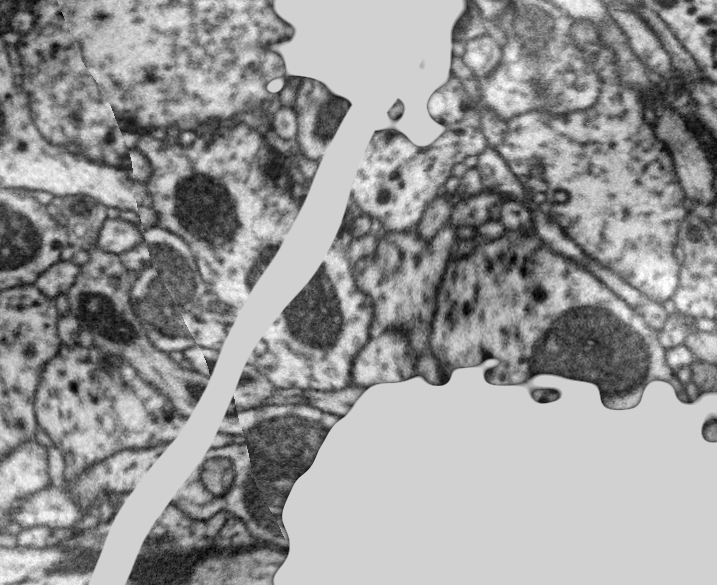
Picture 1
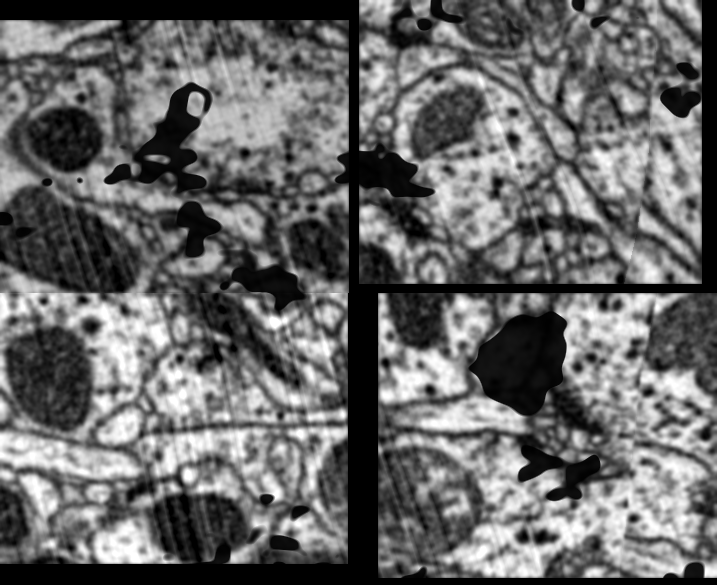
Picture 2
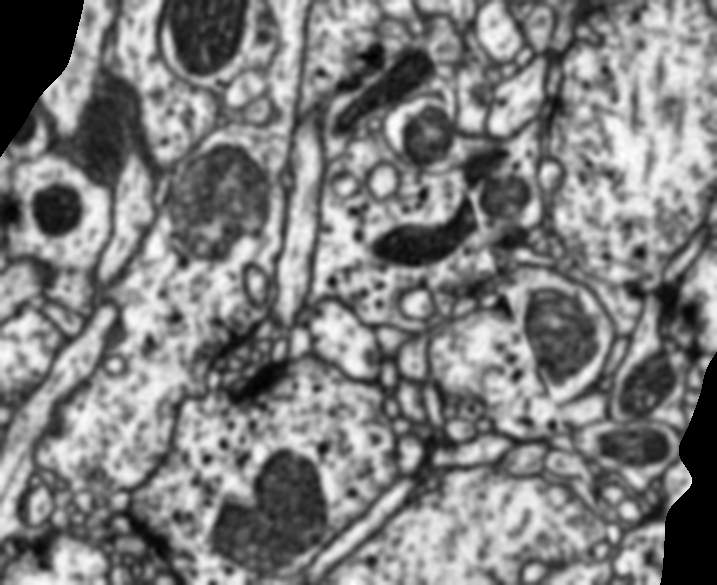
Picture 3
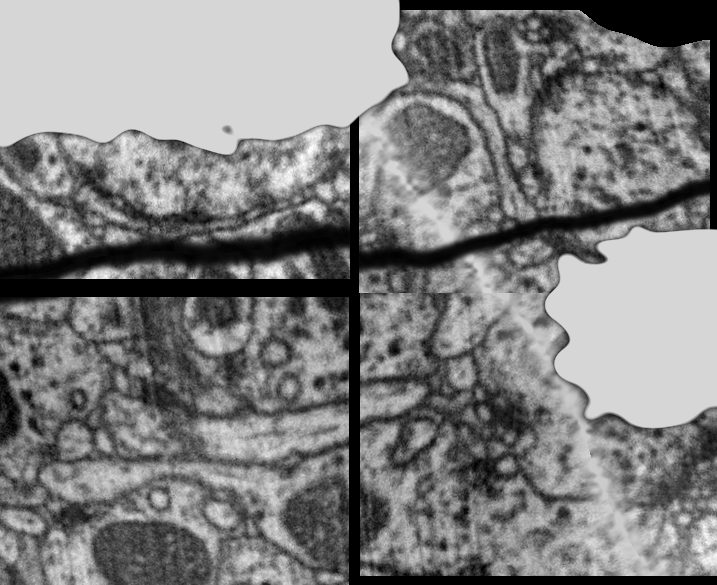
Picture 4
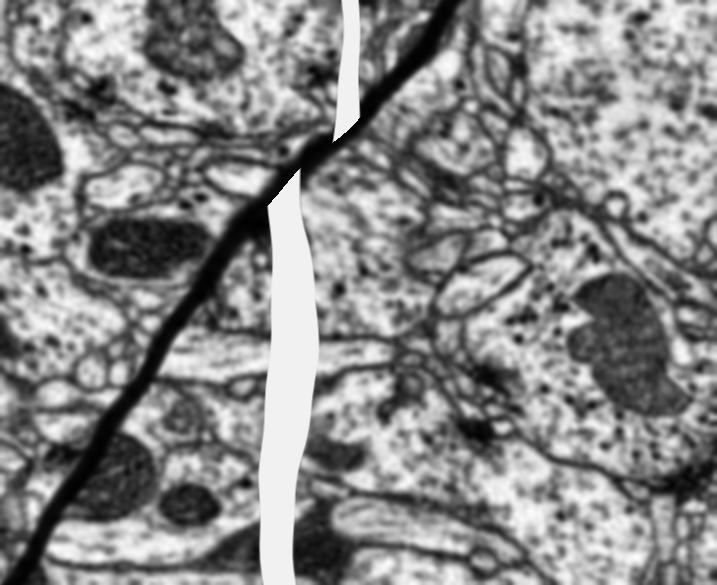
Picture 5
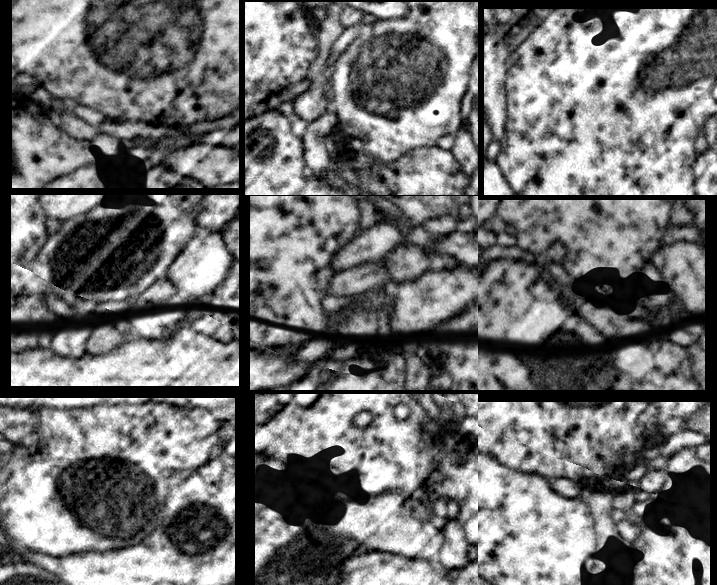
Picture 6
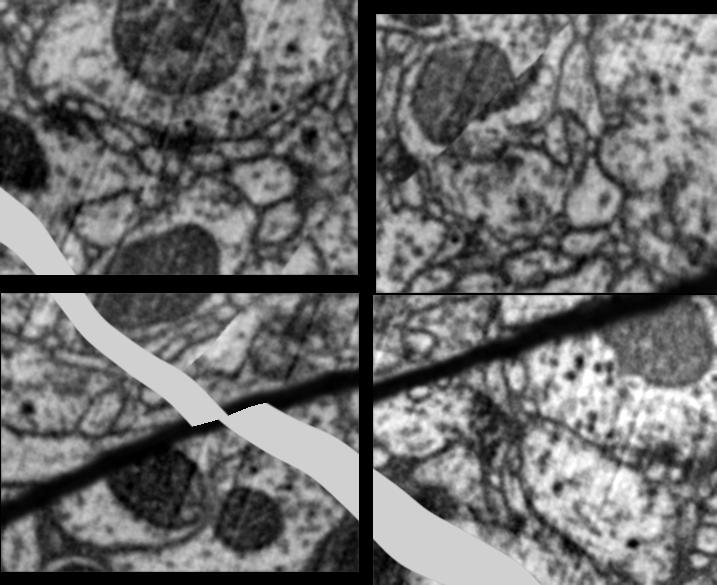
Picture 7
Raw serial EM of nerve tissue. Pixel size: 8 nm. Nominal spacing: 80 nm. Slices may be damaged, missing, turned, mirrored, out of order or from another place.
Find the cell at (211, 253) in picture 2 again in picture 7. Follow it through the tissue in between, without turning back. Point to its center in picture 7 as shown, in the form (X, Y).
(104, 225)

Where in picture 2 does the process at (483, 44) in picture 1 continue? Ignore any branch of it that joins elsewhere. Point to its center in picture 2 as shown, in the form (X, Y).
(545, 78)

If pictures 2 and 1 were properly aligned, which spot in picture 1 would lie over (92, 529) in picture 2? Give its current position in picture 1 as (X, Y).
(20, 580)

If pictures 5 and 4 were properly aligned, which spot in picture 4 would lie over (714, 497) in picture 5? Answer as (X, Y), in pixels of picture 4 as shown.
(704, 510)

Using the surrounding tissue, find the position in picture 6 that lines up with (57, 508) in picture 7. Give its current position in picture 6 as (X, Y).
(12, 524)

